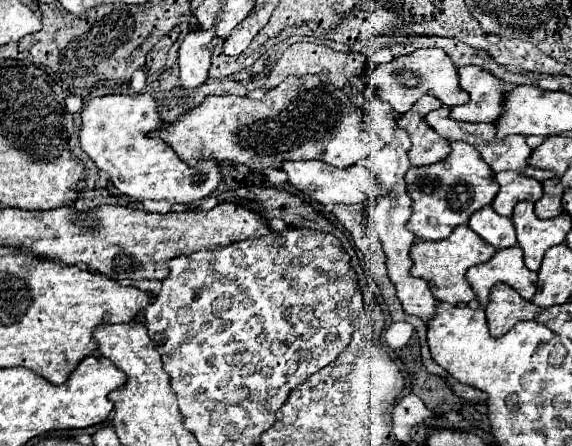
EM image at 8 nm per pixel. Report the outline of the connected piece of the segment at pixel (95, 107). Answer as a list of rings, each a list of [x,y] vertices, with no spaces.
[[[104,95],[94,97],[86,103],[80,113],[80,147],[96,163],[98,169],[106,171],[114,187],[134,199],[168,201],[170,205],[194,203],[208,197],[222,181],[222,169],[216,163],[198,163],[196,167],[184,163],[172,147],[161,138],[150,138],[148,134],[160,128],[158,103],[154,95]]]

